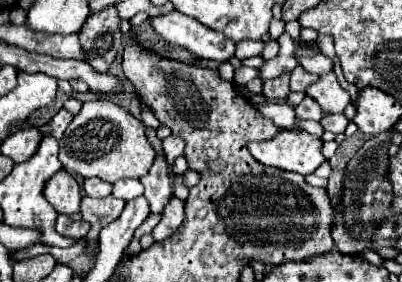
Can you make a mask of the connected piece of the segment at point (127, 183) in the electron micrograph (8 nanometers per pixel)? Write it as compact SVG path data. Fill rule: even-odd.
M124 178L124 180L120 180L120 182L114 184L114 192L112 192L112 196L122 198L122 200L132 200L132 198L142 196L142 192L144 192L144 188L142 188L140 180Z

